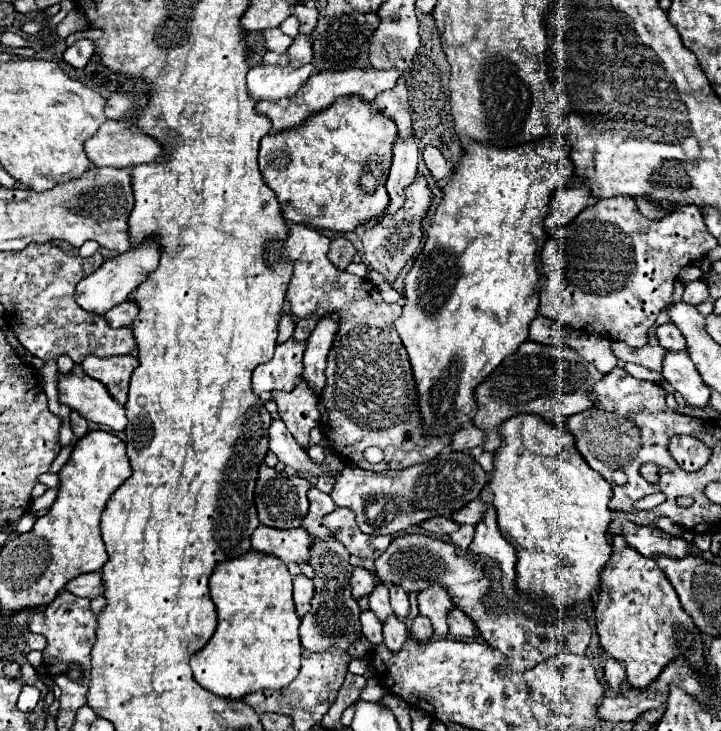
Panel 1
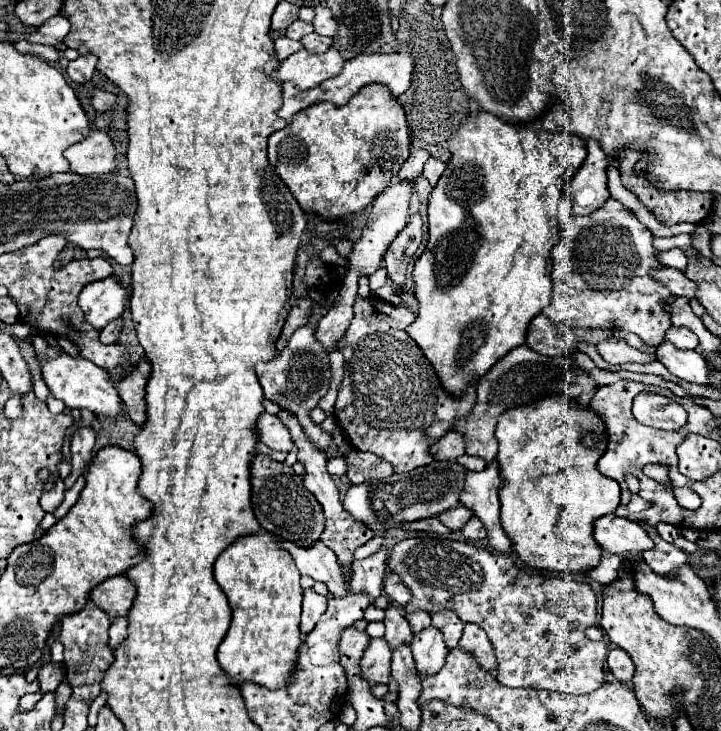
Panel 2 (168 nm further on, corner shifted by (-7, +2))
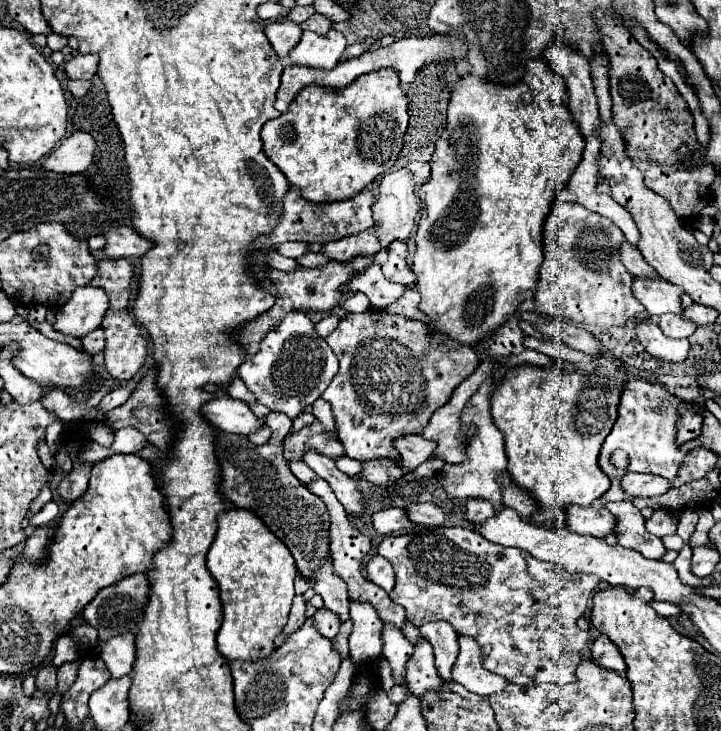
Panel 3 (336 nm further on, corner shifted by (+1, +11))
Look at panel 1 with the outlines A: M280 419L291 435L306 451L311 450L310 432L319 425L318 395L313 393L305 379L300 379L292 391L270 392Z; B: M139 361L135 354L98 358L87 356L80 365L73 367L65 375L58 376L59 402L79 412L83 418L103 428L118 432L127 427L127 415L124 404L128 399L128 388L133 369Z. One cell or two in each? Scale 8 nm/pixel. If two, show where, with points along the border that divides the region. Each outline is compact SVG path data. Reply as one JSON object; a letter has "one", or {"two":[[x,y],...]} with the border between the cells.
{"A":"one","B":{"two":[[81,365],[83,370],[100,381],[109,394],[123,405]]}}

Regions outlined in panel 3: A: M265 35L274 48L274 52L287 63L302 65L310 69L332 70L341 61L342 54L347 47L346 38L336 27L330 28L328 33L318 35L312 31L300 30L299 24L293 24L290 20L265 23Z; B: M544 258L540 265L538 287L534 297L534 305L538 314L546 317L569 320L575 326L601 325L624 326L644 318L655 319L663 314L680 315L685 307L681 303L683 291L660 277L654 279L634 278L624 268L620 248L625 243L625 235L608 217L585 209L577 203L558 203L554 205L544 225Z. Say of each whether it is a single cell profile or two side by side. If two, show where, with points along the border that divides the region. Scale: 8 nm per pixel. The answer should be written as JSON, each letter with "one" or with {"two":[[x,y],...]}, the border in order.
{"A":{"two":[[303,30],[299,40],[286,54],[286,58]]},"B":{"two":[[634,278],[631,284],[633,296],[650,316]]}}

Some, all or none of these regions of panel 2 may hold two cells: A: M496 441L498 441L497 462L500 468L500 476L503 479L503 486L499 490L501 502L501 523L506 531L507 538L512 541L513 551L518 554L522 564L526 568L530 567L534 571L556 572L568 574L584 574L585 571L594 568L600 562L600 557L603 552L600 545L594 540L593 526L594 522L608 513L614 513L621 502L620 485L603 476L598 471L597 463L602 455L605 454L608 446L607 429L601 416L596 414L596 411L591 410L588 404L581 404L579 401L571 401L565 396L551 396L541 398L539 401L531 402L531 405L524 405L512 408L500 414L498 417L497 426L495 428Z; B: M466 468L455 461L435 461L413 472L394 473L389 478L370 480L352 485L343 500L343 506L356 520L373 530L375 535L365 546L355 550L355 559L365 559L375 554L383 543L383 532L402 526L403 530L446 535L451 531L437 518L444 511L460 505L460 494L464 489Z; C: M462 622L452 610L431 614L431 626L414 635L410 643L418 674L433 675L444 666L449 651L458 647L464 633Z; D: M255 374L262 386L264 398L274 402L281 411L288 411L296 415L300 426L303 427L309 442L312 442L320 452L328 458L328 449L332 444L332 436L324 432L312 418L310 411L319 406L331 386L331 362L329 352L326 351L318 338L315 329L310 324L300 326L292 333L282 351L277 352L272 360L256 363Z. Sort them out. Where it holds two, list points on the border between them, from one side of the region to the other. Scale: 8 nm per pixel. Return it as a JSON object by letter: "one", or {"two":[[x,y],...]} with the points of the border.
{"A":"one","B":{"two":[[436,517],[431,516],[404,521],[400,525]]},"C":{"two":[[431,626],[433,625],[439,630],[445,646],[449,650]]},"D":"one"}

